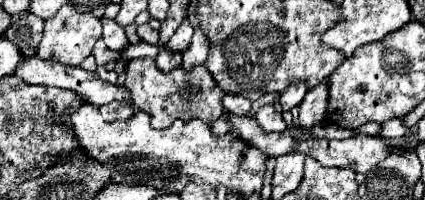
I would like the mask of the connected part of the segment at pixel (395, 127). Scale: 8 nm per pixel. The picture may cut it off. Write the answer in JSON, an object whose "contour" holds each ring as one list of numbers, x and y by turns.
{"contour":[[389,120,382,124,378,137,384,138,400,138,404,136,409,128,402,120]]}

